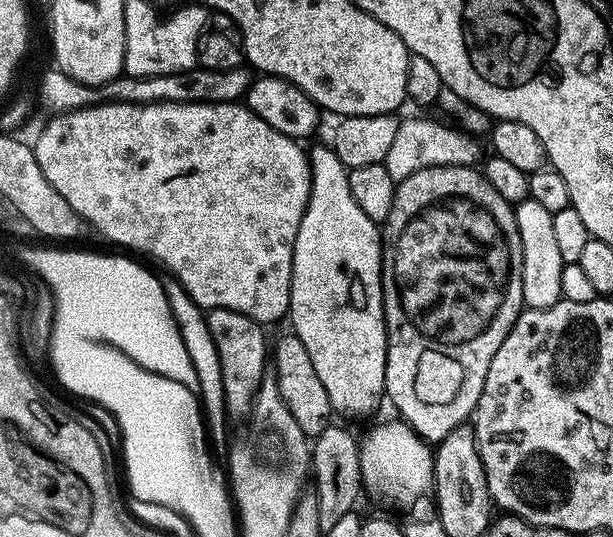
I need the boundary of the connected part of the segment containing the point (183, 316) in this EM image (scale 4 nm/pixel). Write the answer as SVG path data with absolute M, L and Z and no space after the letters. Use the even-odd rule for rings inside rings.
M176 278L168 279L162 279L161 285L173 311L175 322L179 326L183 346L187 346L191 366L199 378L199 403L203 409L204 423L207 425L207 436L212 443L214 440L215 443L221 444L225 440L227 413L225 411L225 395L223 394L223 374L219 370L219 354L215 350L215 338L211 338L211 330L205 321L206 313L190 298L187 290Z

